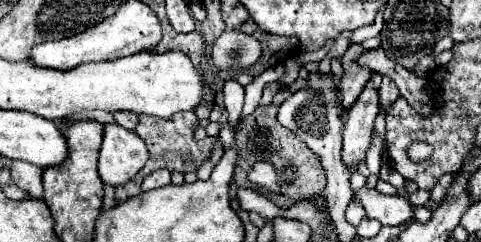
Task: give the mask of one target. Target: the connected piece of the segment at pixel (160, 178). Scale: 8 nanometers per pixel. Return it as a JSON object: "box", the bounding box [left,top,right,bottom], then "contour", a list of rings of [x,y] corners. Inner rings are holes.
{"box":[142,169,170,191],"contour":[[[160,169],[160,171],[154,171],[150,173],[144,183],[142,183],[142,189],[144,191],[152,191],[152,189],[158,189],[158,187],[166,187],[170,183],[170,173],[168,169]]]}

